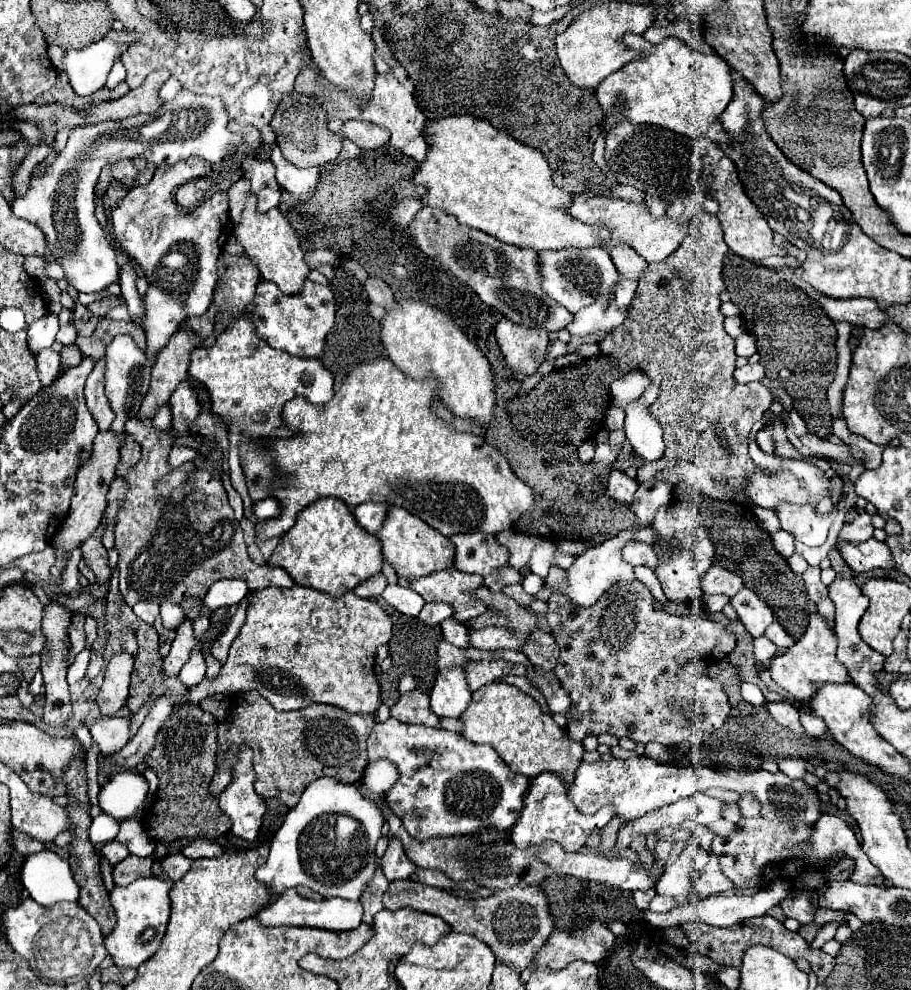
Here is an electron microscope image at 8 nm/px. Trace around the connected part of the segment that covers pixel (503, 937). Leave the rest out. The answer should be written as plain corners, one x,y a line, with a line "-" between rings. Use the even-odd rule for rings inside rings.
401,879
389,883
389,889
383,893
383,905
391,911
411,907
443,917
453,927
453,931
475,935
479,941
489,945
495,953
495,959
503,965
509,965
517,973
525,971
531,965
537,951
543,947
553,931
547,897
545,893
541,893
541,887
511,887
505,891
495,891
491,897
485,899
467,901
463,897
457,899
445,889
423,885
411,879

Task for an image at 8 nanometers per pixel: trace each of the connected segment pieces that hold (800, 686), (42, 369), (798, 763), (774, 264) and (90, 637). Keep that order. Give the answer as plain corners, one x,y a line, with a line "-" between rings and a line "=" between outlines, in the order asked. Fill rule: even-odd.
815,613
811,615
805,635
793,647
789,647
783,655
771,659
771,665
769,665
771,679
779,683
785,691
789,691
801,703
807,701
827,681
829,683
851,683
847,671
835,657
835,649
837,649
837,637
833,629
829,629
825,625
825,619
819,613
=
53,349
39,351
37,353
37,373
39,373
41,385
51,385
61,373
59,353
55,353
=
783,759
777,763
779,769
789,777
789,779
801,779
805,775
805,767
807,767
807,761
803,759
=
768,257
764,260
754,261
750,260
750,262
755,263
757,265
764,265
770,268
777,268
777,267
799,267
801,263
799,261
795,261
793,257
=
86,617
84,631
86,634
86,649
91,650
95,639
97,639
97,622
93,617

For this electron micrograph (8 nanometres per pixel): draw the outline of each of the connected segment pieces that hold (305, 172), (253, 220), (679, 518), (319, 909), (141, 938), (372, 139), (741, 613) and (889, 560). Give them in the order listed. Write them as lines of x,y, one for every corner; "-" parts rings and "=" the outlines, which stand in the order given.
273,147
271,151
271,161
277,167
277,181
279,185
289,191
293,197
305,201
313,195
315,185
321,177
319,167
307,167
307,169
297,169
295,165
289,165
281,153
279,147
=
247,195
241,221
233,229
233,239
245,249
245,255
249,255
257,263
263,279
275,283
287,295
301,291
301,285
309,273
309,265
303,261
303,251
299,247
299,239
295,237
291,223
281,215
279,209
269,209
267,213
259,213
257,197
=
669,503
661,507
655,517
653,527
659,531
661,539
657,545
657,557
661,557
661,565
655,569
663,593
667,599
683,603
687,599
697,599
701,595
701,577
713,565
713,545
707,537
707,529
701,523
701,515
691,503
=
285,889
279,899
275,899
269,907
261,909
257,915
257,921
265,927
281,927
281,925
293,925
293,927
317,927
327,931
351,931
357,929
363,919
363,905
359,901
347,901
347,899
305,899
295,889
=
141,877
127,887
115,887
109,897
115,909
117,925
109,935
103,937
103,945
107,953
113,957
117,967
139,967
145,959
155,955
165,935
169,923
169,891
171,883
159,877
=
347,119
343,123
343,135
361,149
377,149
389,141
389,131
385,127
357,119
=
743,587
737,595
733,595
731,605
737,613
737,617
741,619
741,623
745,625
745,629
753,635
753,637
761,637
763,631
775,621
773,611
769,609
769,605
765,601
761,601
751,589
=
869,539
861,545
843,543
839,553
855,573
863,573
863,571
869,571
875,567
881,567
881,569
895,567
895,561
889,553
889,547
881,541
875,541
875,539

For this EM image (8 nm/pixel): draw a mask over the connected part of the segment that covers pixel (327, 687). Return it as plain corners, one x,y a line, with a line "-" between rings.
293,585
291,589
265,587
253,591
249,597
247,619
231,643
229,659
221,667
217,679
203,679
189,689
187,701
199,703
215,693
245,693
259,691
277,711
297,711
311,703
327,703
345,709
347,713
373,715
381,703
379,683
375,677
375,649
391,639
391,619
377,605
375,599
357,597
353,591
333,599
317,589

